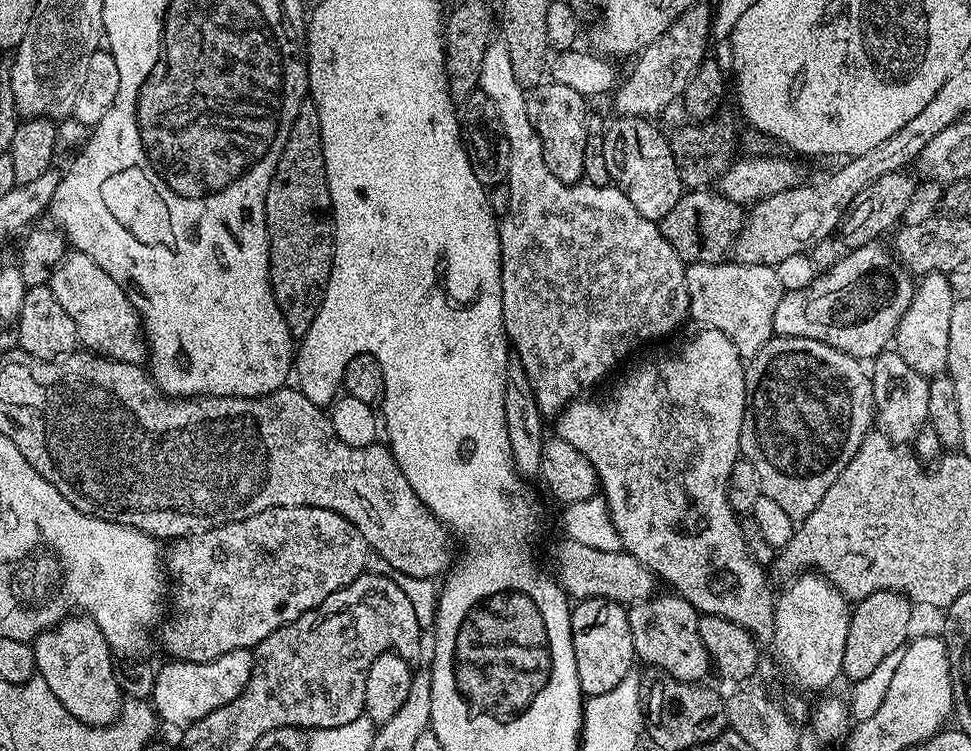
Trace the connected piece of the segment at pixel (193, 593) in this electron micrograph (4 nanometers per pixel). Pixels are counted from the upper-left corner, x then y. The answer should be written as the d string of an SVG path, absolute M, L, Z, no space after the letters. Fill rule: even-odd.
M310 506L267 508L262 510L262 514L254 514L245 520L235 520L205 532L192 532L189 536L182 536L178 540L171 541L166 548L166 572L170 577L172 617L168 621L165 619L159 625L158 644L161 644L169 652L169 657L172 660L185 660L186 662L198 662L199 664L214 662L214 658L222 658L222 654L230 654L230 650L238 650L239 648L255 649L257 644L260 644L266 638L270 638L270 634L274 634L274 630L278 630L283 624L294 622L302 614L306 614L317 608L322 602L326 602L326 598L330 598L330 594L334 594L350 582L354 582L354 578L358 578L365 571L369 560L370 549L363 540L362 534L356 532L354 525L345 516L325 508L311 508Z

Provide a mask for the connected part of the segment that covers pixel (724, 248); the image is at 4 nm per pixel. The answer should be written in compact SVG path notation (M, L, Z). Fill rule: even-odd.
M688 190L674 202L674 210L659 221L660 233L674 246L678 258L685 265L718 264L731 253L736 235L744 227L746 212L739 204L732 204L716 190Z

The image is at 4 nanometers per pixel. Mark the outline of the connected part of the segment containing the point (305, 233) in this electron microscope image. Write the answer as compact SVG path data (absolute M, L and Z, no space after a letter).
M305 98L298 106L298 114L294 114L294 126L290 126L290 134L286 138L286 146L282 146L282 154L278 158L278 166L274 170L274 178L266 190L266 226L268 227L268 277L272 283L272 293L276 299L278 310L282 310L282 318L286 318L286 326L291 330L293 337L299 338L310 330L310 325L318 314L324 301L324 291L330 278L332 269L332 199L326 182L326 162L322 154L322 126L318 122L318 110L311 98Z

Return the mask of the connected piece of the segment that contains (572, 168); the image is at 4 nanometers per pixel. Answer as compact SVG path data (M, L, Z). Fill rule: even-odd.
M545 80L526 94L527 109L532 124L543 143L543 158L546 166L563 184L577 184L583 179L584 148L586 146L587 118L589 107L587 99L576 90Z

